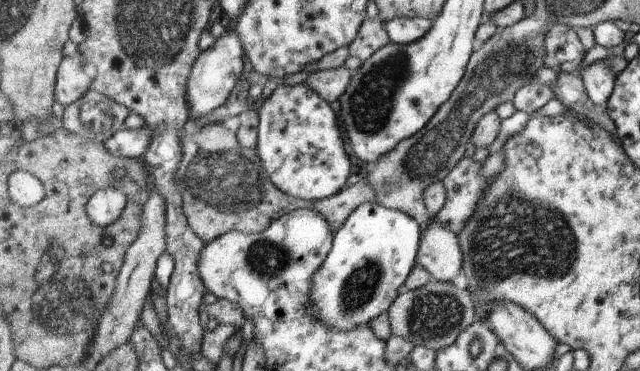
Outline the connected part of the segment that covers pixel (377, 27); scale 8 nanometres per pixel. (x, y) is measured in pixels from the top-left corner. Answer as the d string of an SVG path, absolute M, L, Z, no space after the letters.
M380 17L365 18L357 37L348 46L348 52L350 57L359 58L363 62L388 43L390 38Z

